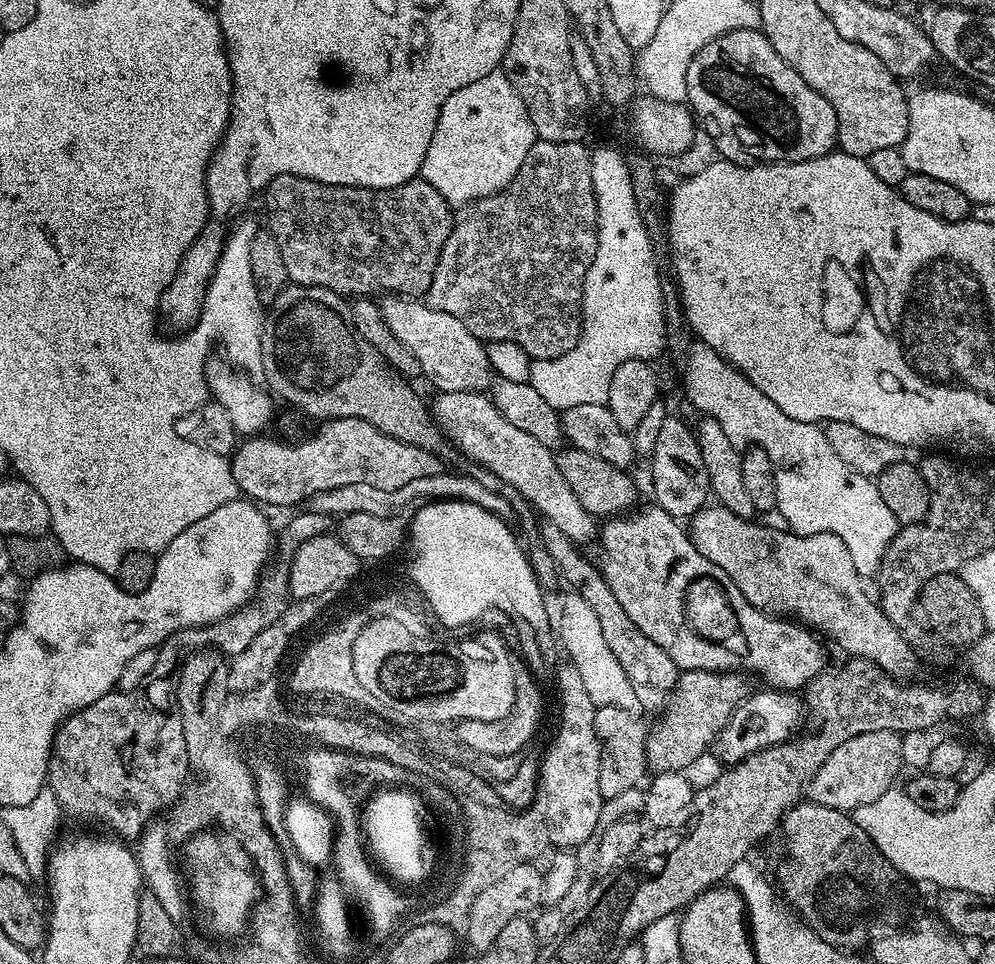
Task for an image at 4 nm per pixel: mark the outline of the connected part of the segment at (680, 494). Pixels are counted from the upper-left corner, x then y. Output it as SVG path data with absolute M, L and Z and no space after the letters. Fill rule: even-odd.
M665 415L662 430L658 430L658 442L650 457L652 463L652 492L656 495L655 503L666 514L684 522L705 507L709 499L708 475L706 462L702 462L702 450L698 450L695 431L687 428L678 417Z

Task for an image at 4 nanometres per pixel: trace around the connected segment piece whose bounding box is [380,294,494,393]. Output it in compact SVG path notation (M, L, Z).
M399 294L385 295L380 304L380 309L386 318L386 326L390 326L390 330L394 330L394 334L407 346L410 354L414 354L414 358L418 358L421 373L432 379L432 384L436 387L437 393L455 392L458 386L480 386L476 384L486 386L492 382L494 373L488 361L485 341L480 340L474 334L470 334L470 330L466 330L466 326L462 326L462 322L458 322L458 318L454 318L442 310L434 310L419 299L405 298Z

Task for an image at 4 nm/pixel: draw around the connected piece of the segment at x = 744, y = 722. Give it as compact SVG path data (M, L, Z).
M784 690L763 691L753 691L745 696L744 701L734 710L730 722L726 722L726 726L722 726L722 730L717 734L710 752L711 755L714 754L721 760L721 765L729 766L742 762L755 751L773 747L793 737L794 731L792 730L800 718L800 712L802 714L801 701L797 697L796 701L792 697L795 695Z

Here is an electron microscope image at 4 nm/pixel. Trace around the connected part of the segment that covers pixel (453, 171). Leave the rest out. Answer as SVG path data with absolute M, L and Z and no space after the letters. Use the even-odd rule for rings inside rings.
M497 70L446 98L418 176L430 182L450 206L470 204L506 187L537 139L522 98L503 71Z

